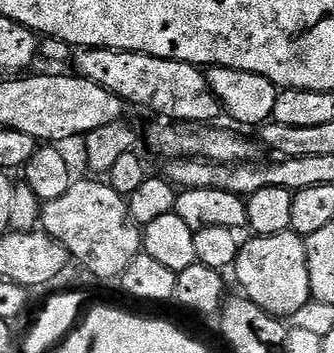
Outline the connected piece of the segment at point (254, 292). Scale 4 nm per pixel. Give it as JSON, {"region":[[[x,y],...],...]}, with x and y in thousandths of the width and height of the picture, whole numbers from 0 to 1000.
{"region":[[[859,657],[835,666],[749,669],[710,714],[704,776],[722,805],[719,827],[749,841],[763,861],[787,870],[814,898],[874,901],[907,858],[931,850],[931,802],[919,768],[913,686],[892,660]]]}

